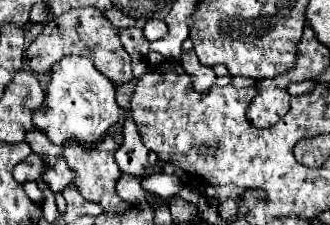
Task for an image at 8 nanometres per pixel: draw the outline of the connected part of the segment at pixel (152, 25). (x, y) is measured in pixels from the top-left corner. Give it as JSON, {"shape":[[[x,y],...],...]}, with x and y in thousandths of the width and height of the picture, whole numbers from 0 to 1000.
{"shape":[[[448,89],[442,116],[436,116],[436,160],[461,187],[461,178],[479,178],[503,151],[503,107],[491,89]]]}

